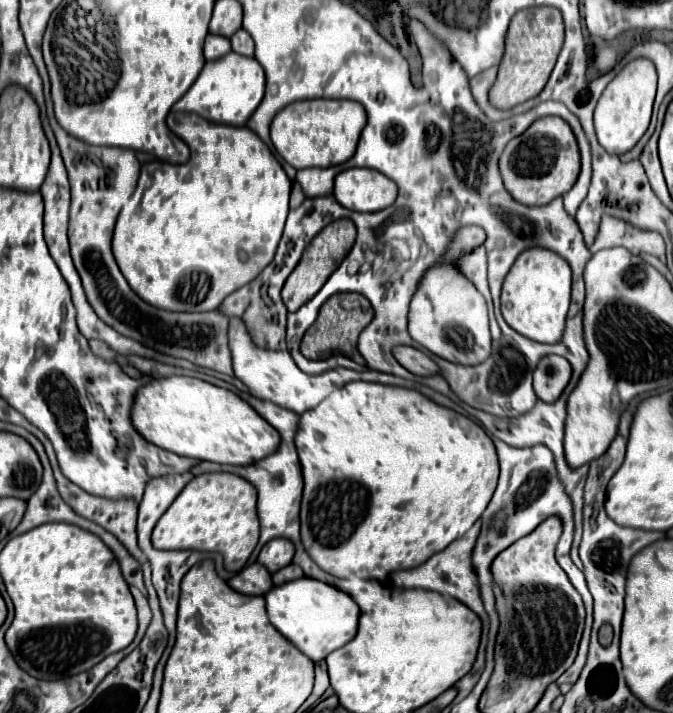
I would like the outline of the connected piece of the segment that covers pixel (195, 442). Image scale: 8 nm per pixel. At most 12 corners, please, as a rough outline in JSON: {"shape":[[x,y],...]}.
{"shape":[[168,376],[132,426],[194,460],[246,466],[280,436],[240,396]]}

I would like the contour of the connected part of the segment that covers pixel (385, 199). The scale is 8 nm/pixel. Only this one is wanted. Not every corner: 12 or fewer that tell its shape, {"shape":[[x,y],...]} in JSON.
{"shape":[[370,168],[336,176],[334,198],[354,212],[396,200],[396,184]]}

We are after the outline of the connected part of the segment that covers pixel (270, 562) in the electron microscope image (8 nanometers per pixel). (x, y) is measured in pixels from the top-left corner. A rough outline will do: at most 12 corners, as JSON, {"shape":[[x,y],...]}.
{"shape":[[276,538],[262,548],[258,562],[274,574],[294,558],[294,546]]}

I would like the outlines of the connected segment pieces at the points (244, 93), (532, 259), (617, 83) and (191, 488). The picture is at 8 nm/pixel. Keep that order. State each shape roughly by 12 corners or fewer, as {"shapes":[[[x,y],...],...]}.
{"shapes":[[[256,58],[206,62],[174,112],[246,126],[264,98]],[[526,250],[502,286],[518,334],[558,344],[570,308],[568,262]],[[638,58],[594,110],[600,146],[630,152],[646,134],[656,68]],[[234,474],[186,484],[158,550],[220,552],[240,572],[260,538],[256,490]]]}

